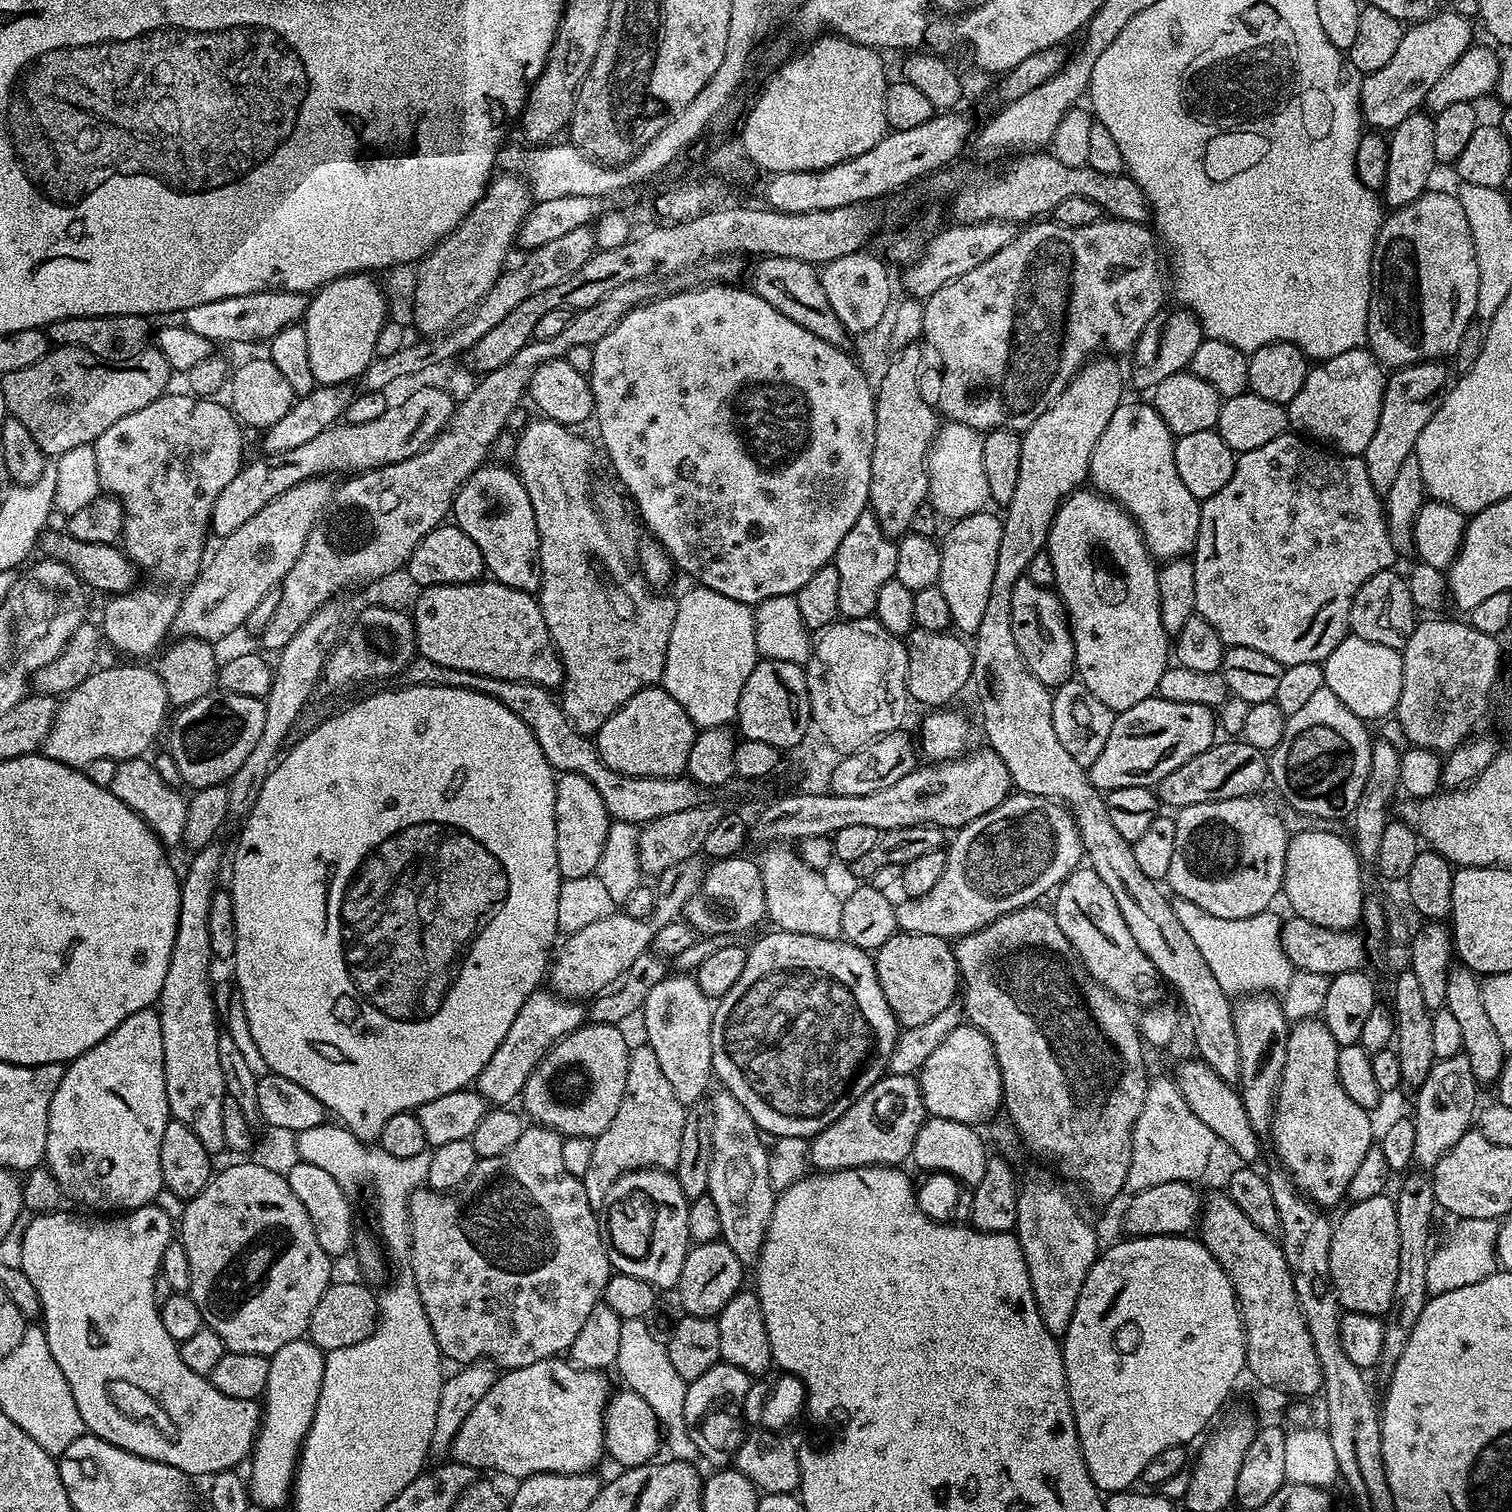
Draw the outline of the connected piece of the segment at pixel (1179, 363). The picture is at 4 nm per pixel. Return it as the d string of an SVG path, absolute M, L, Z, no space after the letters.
M1174 308L1174 311L1167 312L1158 314L1154 318L1150 318L1150 322L1146 322L1146 330L1142 330L1136 347L1130 353L1130 359L1132 359L1131 387L1133 384L1136 388L1151 390L1158 386L1158 382L1162 382L1162 378L1170 378L1170 374L1183 371L1191 363L1194 351L1198 350L1198 346L1204 339L1200 322L1192 312L1185 308Z

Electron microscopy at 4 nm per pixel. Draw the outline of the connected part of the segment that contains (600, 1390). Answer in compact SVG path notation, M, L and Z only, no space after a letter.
M553 1358L534 1362L534 1366L507 1369L497 1375L494 1386L486 1390L486 1398L466 1414L466 1422L452 1440L450 1456L457 1464L477 1470L497 1468L504 1476L523 1478L553 1472L578 1474L592 1472L600 1459L605 1459L604 1408L608 1405L610 1387L603 1371L578 1368L568 1358Z

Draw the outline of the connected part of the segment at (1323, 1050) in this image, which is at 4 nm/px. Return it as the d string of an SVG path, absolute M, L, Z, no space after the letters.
M1323 1019L1298 1020L1291 1025L1286 1042L1286 1062L1282 1066L1282 1078L1276 1088L1276 1107L1272 1109L1272 1144L1276 1147L1279 1163L1292 1176L1292 1181L1308 1199L1321 1206L1336 1204L1349 1195L1350 1180L1366 1152L1374 1145L1372 1120L1369 1109L1358 1106L1342 1090L1338 1082L1338 1050L1334 1034L1324 1025Z

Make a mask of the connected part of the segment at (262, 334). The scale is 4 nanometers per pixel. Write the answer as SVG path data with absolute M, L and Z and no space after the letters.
M255 292L242 294L234 298L218 298L214 302L202 302L202 306L190 306L182 313L182 323L185 328L194 330L194 334L202 334L208 340L220 344L252 344L255 340L267 342L278 330L291 324L303 321L304 311L308 309L309 297L302 292Z

